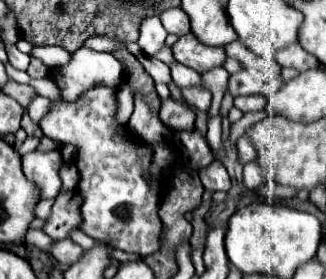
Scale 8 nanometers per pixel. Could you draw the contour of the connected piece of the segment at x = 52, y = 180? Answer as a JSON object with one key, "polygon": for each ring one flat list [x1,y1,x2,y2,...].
{"polygon":[[31,151,21,159,21,163,23,163,25,177,39,187,41,199,55,199,61,189,61,179,59,179,61,153,59,151,49,151,49,153]]}

